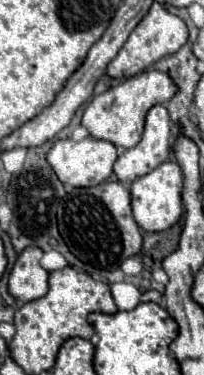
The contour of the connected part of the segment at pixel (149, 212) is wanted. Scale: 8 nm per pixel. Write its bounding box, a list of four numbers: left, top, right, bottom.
[131,162,183,232]

